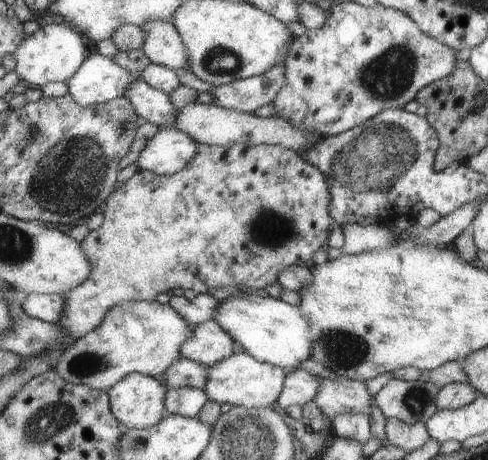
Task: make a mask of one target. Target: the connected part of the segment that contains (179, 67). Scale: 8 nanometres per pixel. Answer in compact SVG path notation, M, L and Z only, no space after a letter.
M151 19L143 23L141 29L147 35L141 49L151 63L164 65L176 72L190 69L188 46L172 22Z

